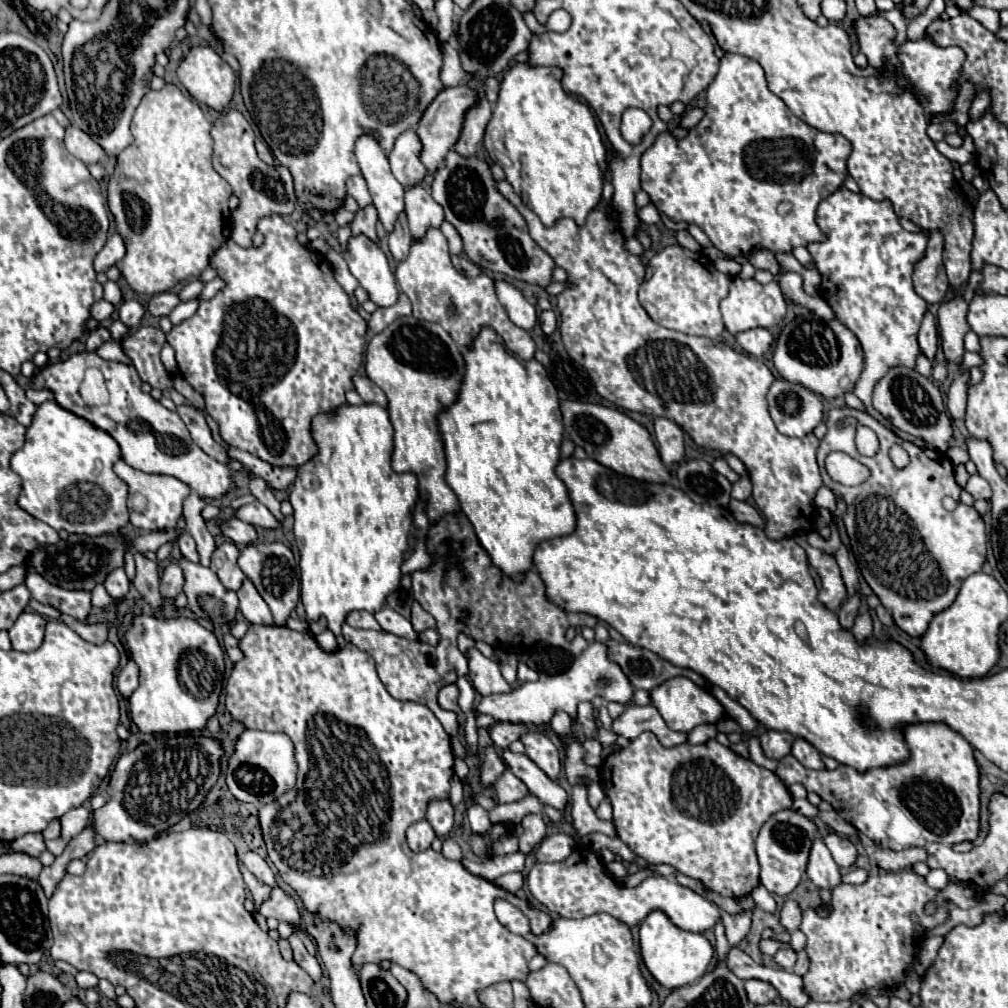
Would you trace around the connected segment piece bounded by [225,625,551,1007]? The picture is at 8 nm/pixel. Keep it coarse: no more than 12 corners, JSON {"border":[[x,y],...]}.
{"border":[[249,625],[241,725],[291,737],[259,805],[307,911],[443,1003],[525,981],[551,917],[411,823],[451,737],[369,653]]}

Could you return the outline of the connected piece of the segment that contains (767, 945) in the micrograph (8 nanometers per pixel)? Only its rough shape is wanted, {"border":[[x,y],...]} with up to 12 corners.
{"border":[[761,939],[759,949],[765,955],[775,955],[787,949],[789,943],[775,939]]}

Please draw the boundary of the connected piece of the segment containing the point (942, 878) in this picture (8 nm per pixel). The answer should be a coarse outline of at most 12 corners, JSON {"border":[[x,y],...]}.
{"border":[[941,869],[929,871],[925,881],[933,889],[947,885],[947,875]]}

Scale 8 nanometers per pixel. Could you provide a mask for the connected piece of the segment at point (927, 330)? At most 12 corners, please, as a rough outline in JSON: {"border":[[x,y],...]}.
{"border":[[927,311],[919,347],[929,361],[935,359],[939,345],[937,325]]}

